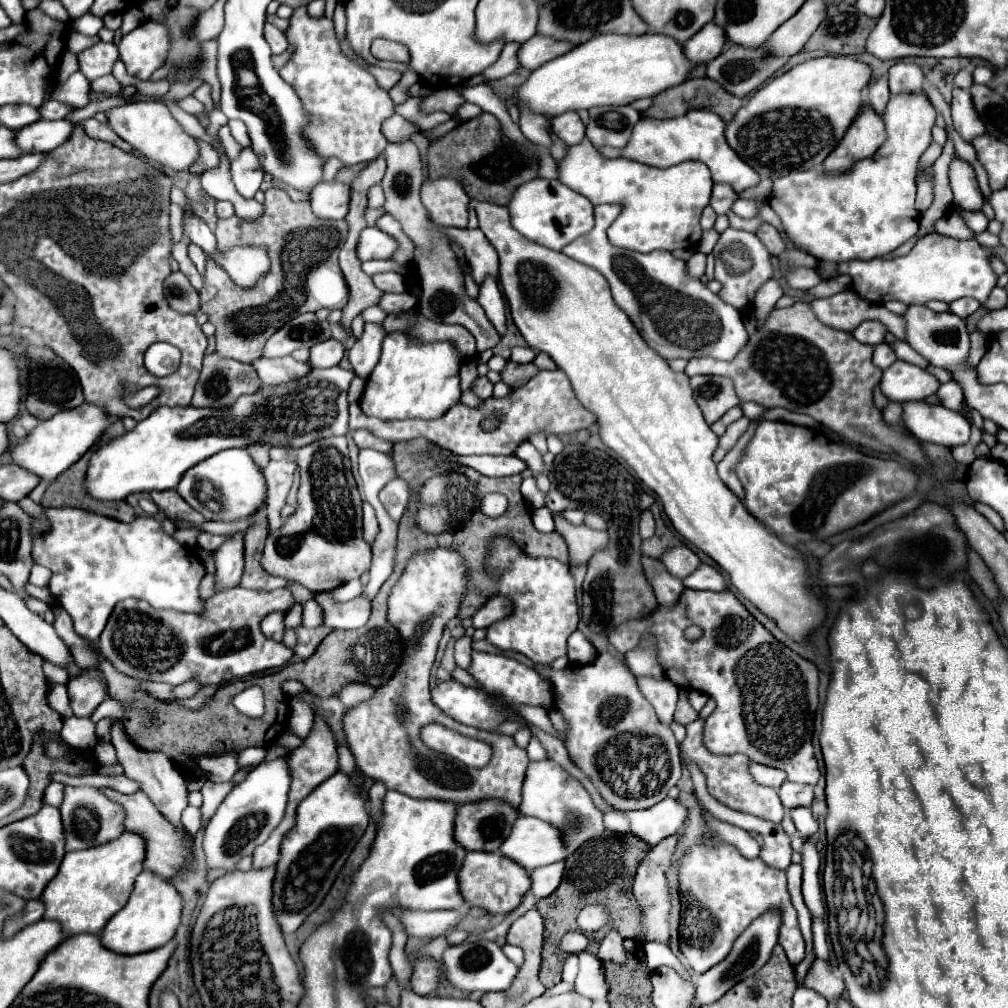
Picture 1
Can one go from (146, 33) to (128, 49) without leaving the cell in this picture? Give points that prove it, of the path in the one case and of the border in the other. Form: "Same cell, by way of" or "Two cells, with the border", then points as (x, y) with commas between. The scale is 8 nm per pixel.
Same cell, by way of (137, 40)

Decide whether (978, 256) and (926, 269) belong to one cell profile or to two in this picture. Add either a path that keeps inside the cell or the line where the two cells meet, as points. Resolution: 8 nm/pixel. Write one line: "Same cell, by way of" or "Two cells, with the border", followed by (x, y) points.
Same cell, by way of (953, 261)

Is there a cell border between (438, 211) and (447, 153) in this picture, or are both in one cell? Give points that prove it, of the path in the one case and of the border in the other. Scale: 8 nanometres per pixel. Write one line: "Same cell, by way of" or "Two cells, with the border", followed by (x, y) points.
Two cells, with the border (427, 178), (431, 180), (442, 177), (457, 179), (464, 185), (466, 193), (473, 202)

